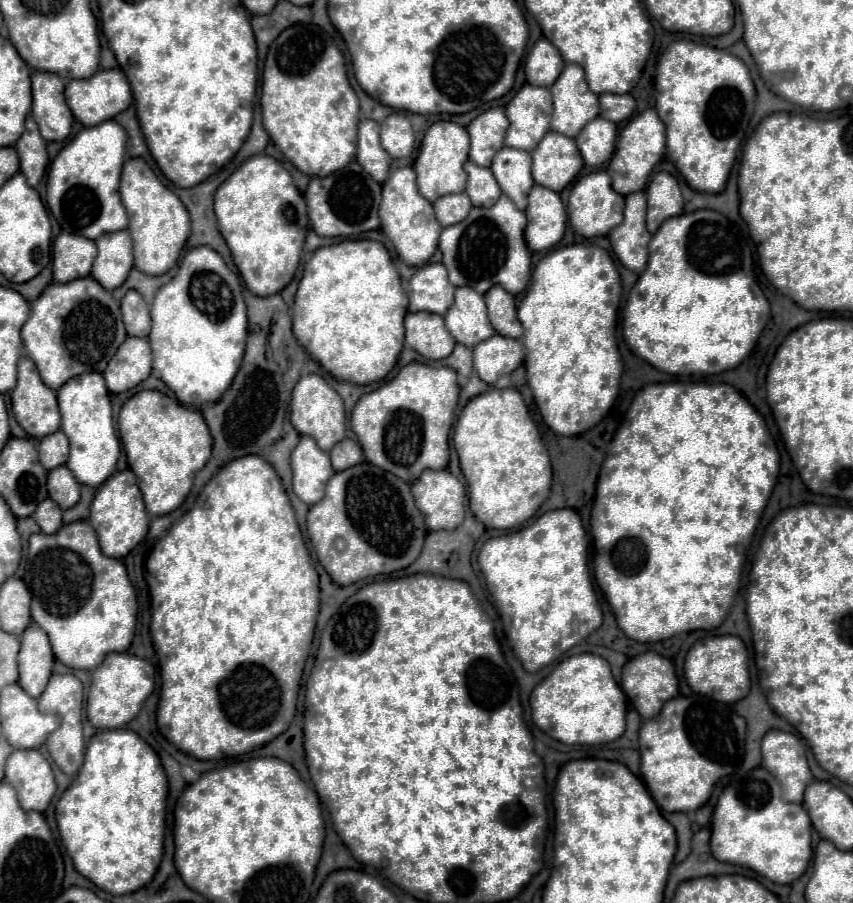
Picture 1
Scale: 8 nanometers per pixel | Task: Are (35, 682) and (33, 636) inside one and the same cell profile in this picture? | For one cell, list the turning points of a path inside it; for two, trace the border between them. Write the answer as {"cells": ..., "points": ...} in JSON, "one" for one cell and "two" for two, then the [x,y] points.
{"cells":"one","points":[[38,680]]}

